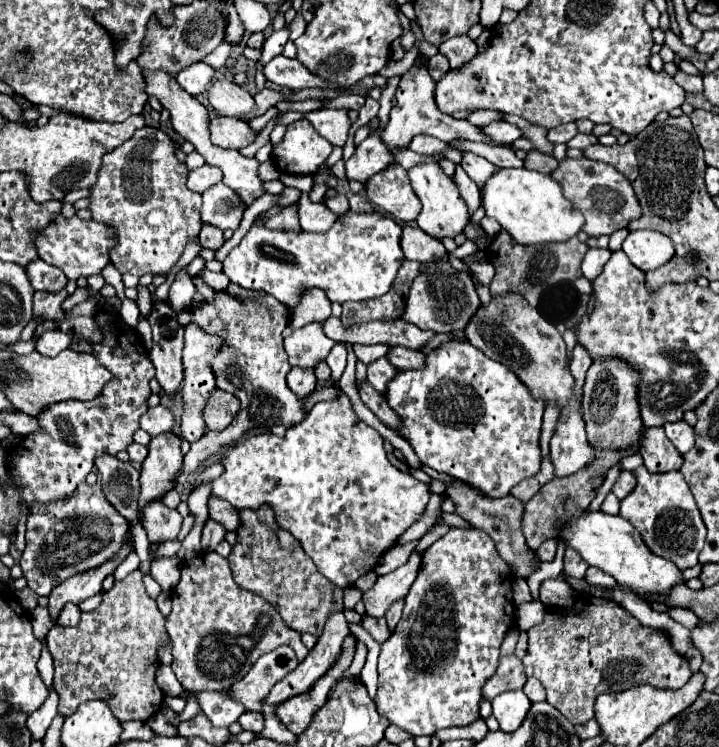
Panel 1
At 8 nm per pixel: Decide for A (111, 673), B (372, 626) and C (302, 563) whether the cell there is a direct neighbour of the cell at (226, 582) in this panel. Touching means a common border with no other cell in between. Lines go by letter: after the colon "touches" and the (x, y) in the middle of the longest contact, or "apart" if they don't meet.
A: touches (167, 630)
B: apart
C: touches (262, 597)

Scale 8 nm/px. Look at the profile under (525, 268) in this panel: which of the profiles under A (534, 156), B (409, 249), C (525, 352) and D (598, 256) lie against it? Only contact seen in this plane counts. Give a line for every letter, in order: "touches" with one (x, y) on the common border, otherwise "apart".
A: apart
B: apart
C: touches (520, 295)
D: touches (581, 262)

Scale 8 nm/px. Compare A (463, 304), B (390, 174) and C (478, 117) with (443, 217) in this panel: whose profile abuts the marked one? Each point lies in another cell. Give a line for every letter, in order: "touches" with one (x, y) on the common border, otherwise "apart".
A: apart
B: touches (415, 194)
C: apart

